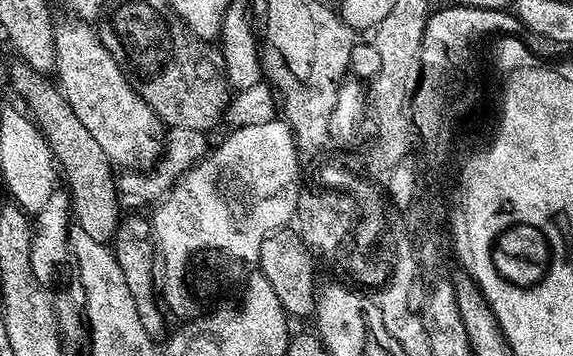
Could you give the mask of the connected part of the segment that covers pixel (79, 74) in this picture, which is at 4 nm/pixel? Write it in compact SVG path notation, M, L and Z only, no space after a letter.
M76 18L58 19L53 26L55 34L55 62L53 72L56 83L65 95L65 101L75 110L75 118L83 122L83 127L91 133L91 138L99 142L103 154L107 154L109 163L124 166L129 170L137 170L149 166L158 159L167 135L166 125L135 94L135 90L127 82L123 70L111 58L111 54L103 46L100 35L93 32L88 23Z

